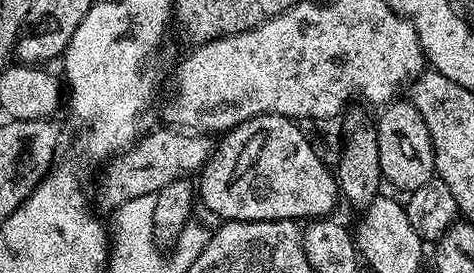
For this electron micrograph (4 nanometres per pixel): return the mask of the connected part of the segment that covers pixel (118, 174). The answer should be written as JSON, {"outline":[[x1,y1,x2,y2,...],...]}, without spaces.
{"outline":[[173,127,159,129,147,137,142,136,132,147,112,156,106,162,101,177,100,205,114,211,121,204,136,197,155,195,165,185,201,171,209,160,213,143,203,133,182,131]]}

